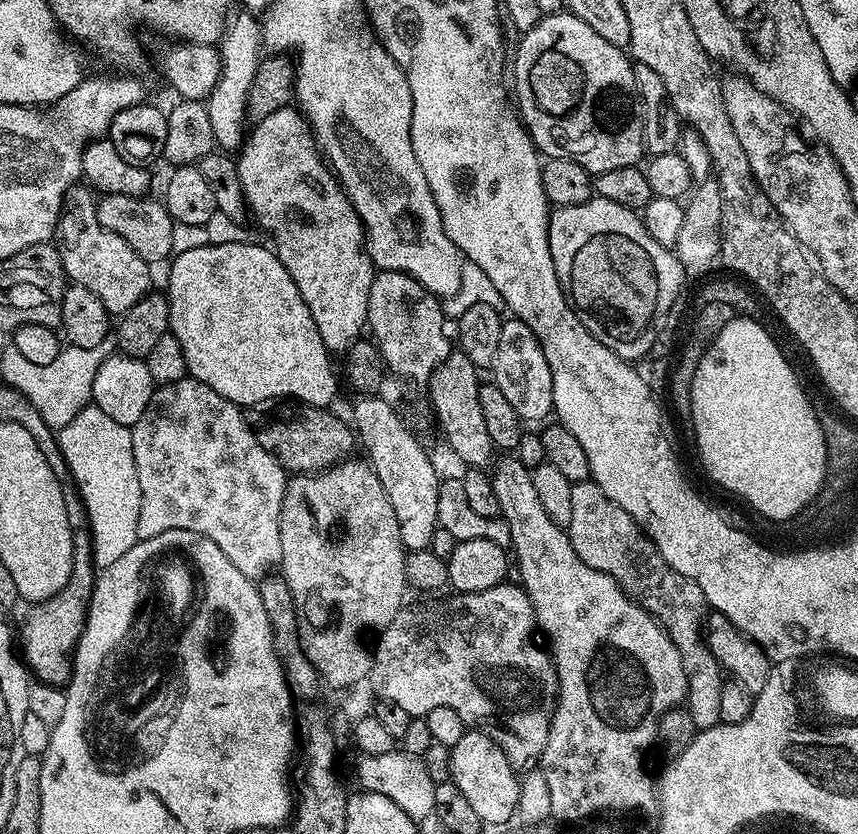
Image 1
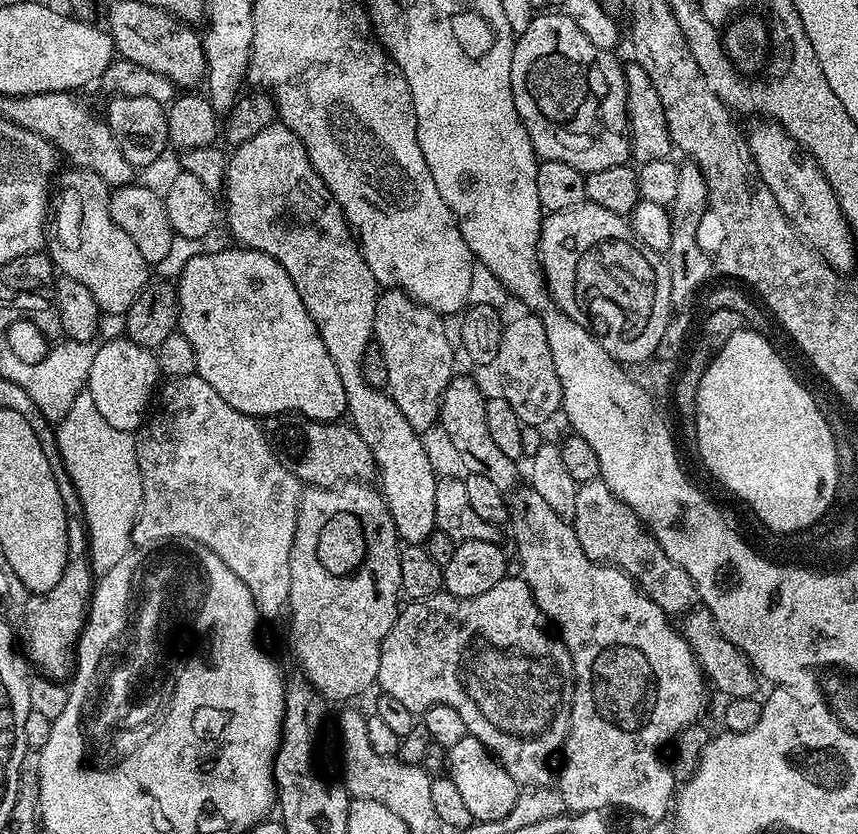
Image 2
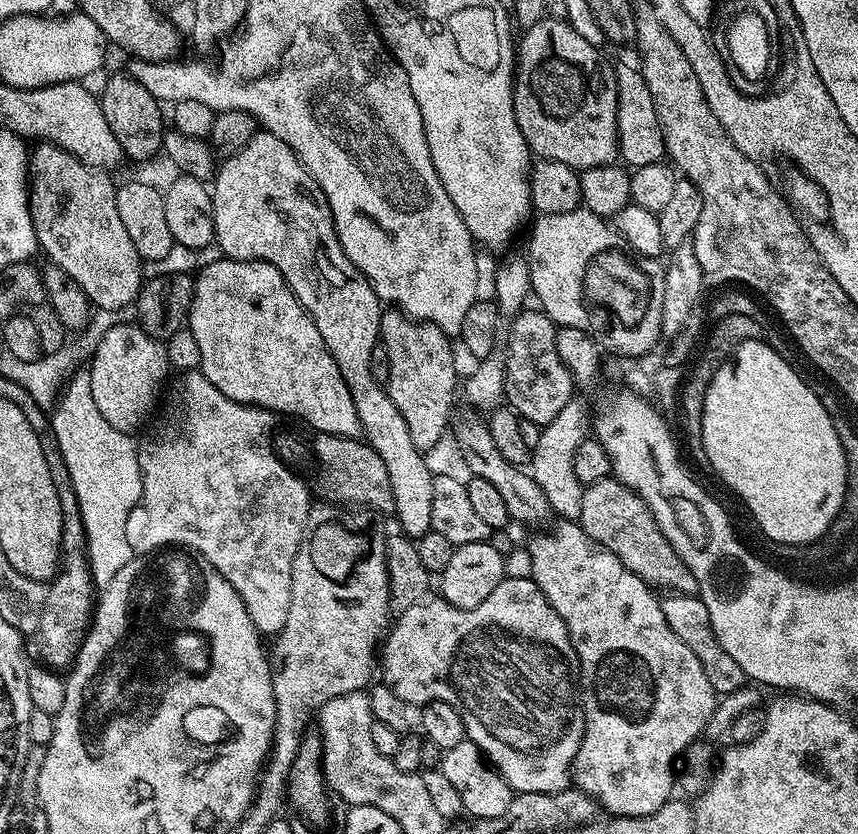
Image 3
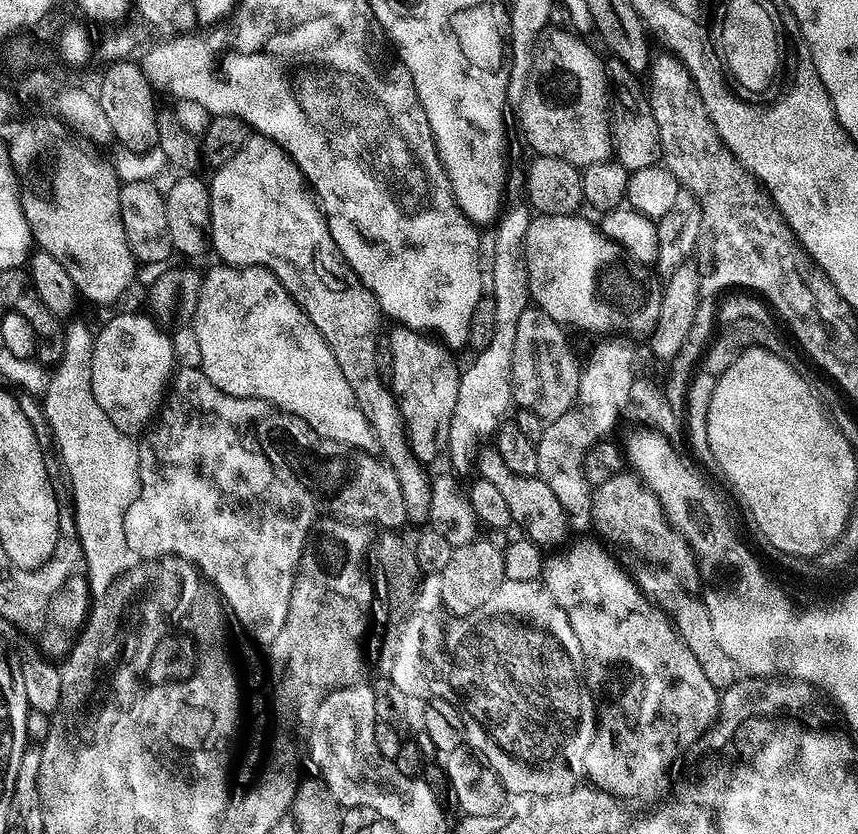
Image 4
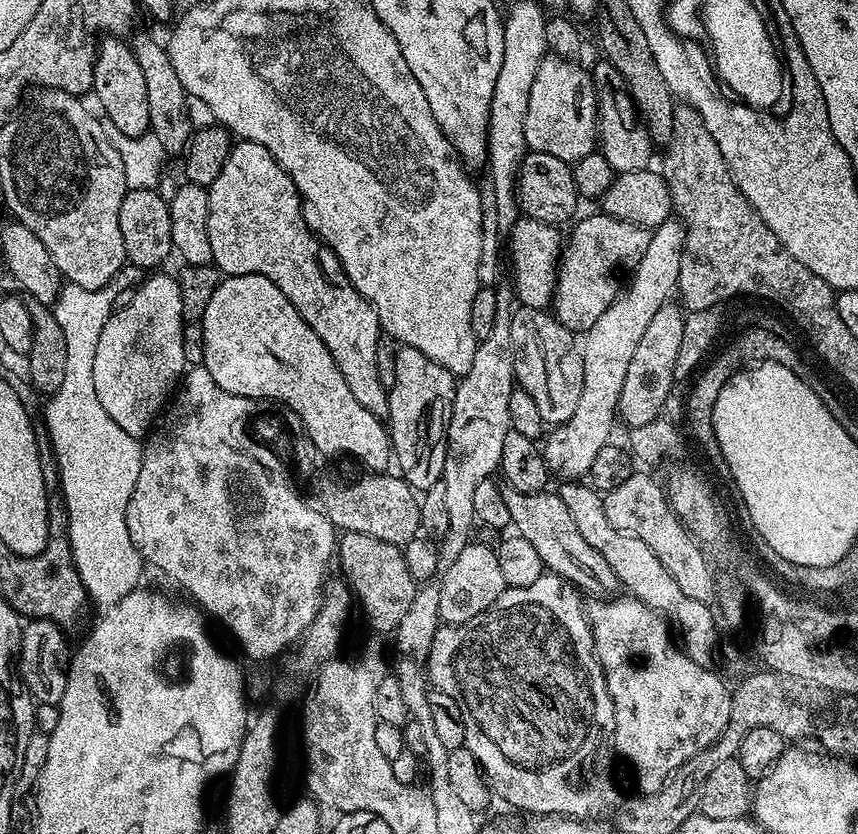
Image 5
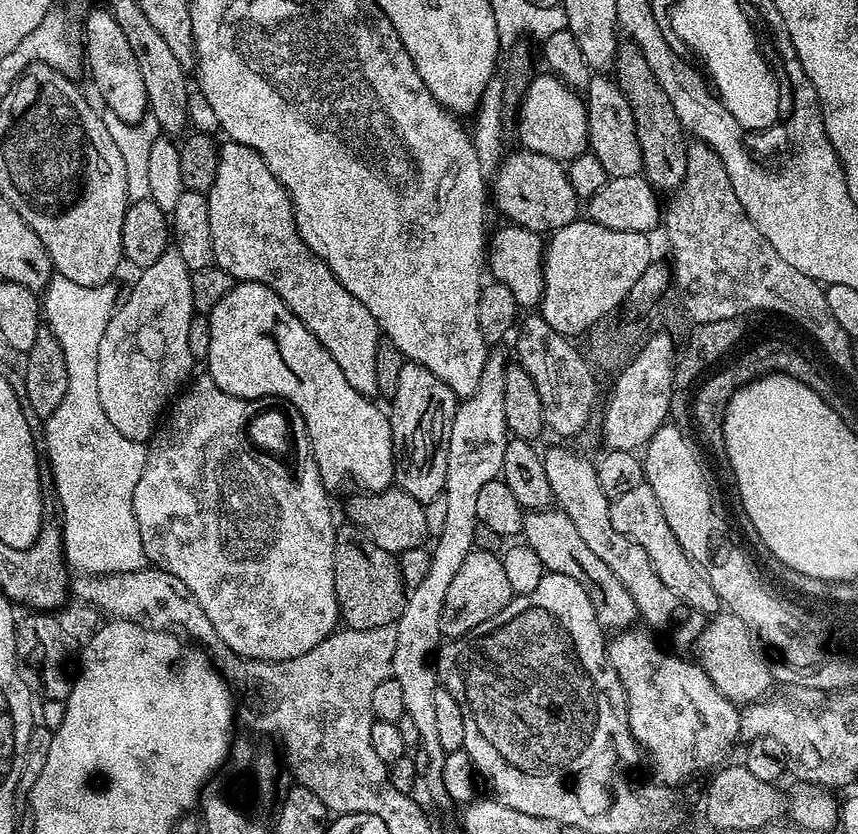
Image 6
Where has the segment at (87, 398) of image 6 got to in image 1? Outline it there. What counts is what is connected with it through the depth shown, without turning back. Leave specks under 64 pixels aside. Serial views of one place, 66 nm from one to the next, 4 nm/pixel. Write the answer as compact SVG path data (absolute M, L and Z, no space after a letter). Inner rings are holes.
M87 406L77 414L69 425L65 426L58 432L58 439L60 442L60 449L64 455L65 462L68 463L69 469L73 474L73 478L76 480L76 488L80 492L80 497L84 499L84 508L88 511L88 521L92 527L92 546L90 549L90 555L96 559L97 569L103 570L114 566L114 562L118 562L118 558L122 558L122 554L126 554L126 550L130 550L136 545L138 534L138 510L140 509L140 503L142 502L142 494L140 493L140 487L138 486L138 470L136 469L136 463L134 462L134 446L132 445L132 429L126 425L120 425L118 422L102 412L98 407Z

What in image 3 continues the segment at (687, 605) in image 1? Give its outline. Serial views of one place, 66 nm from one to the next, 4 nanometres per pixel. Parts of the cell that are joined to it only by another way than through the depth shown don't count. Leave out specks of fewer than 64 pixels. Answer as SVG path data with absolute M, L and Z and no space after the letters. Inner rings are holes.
M610 475L584 488L578 523L593 544L603 548L605 552L613 552L629 572L643 577L650 586L657 589L668 588L664 590L685 596L697 595L694 574L690 574L674 546L670 546L670 542L662 534L658 522L654 522L654 514L648 503L615 476Z

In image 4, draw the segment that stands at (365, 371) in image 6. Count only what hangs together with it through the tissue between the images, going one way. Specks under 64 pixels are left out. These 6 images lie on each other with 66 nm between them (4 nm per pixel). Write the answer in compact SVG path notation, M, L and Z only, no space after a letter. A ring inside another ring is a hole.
M249 135L246 142L242 142L242 150L230 158L222 167L211 173L212 180L208 184L210 194L210 248L213 253L220 255L219 259L234 268L249 268L258 266L270 270L282 286L302 306L302 310L318 326L318 334L326 338L326 346L330 346L330 354L334 354L338 366L342 366L342 375L346 382L350 382L350 390L354 390L354 398L358 398L358 406L362 406L362 414L366 414L366 422L376 435L376 443L383 459L392 467L394 474L398 474L398 486L402 486L402 498L408 507L409 521L414 525L423 525L428 519L428 507L431 500L431 484L425 467L414 458L408 446L408 435L404 430L404 419L396 405L396 395L391 387L378 374L376 365L376 342L381 335L380 320L382 313L374 294L366 290L366 286L350 270L350 266L342 258L334 238L330 238L328 222L324 213L320 211L319 203L309 191L308 181L302 170L292 161L274 142L265 136Z

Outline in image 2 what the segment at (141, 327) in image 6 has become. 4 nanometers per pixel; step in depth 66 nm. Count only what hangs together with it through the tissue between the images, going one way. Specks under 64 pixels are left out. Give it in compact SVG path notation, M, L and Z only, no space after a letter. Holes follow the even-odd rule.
M121 336L103 341L90 367L86 390L110 426L123 432L135 433L147 419L158 378L160 371L155 355L149 349Z

